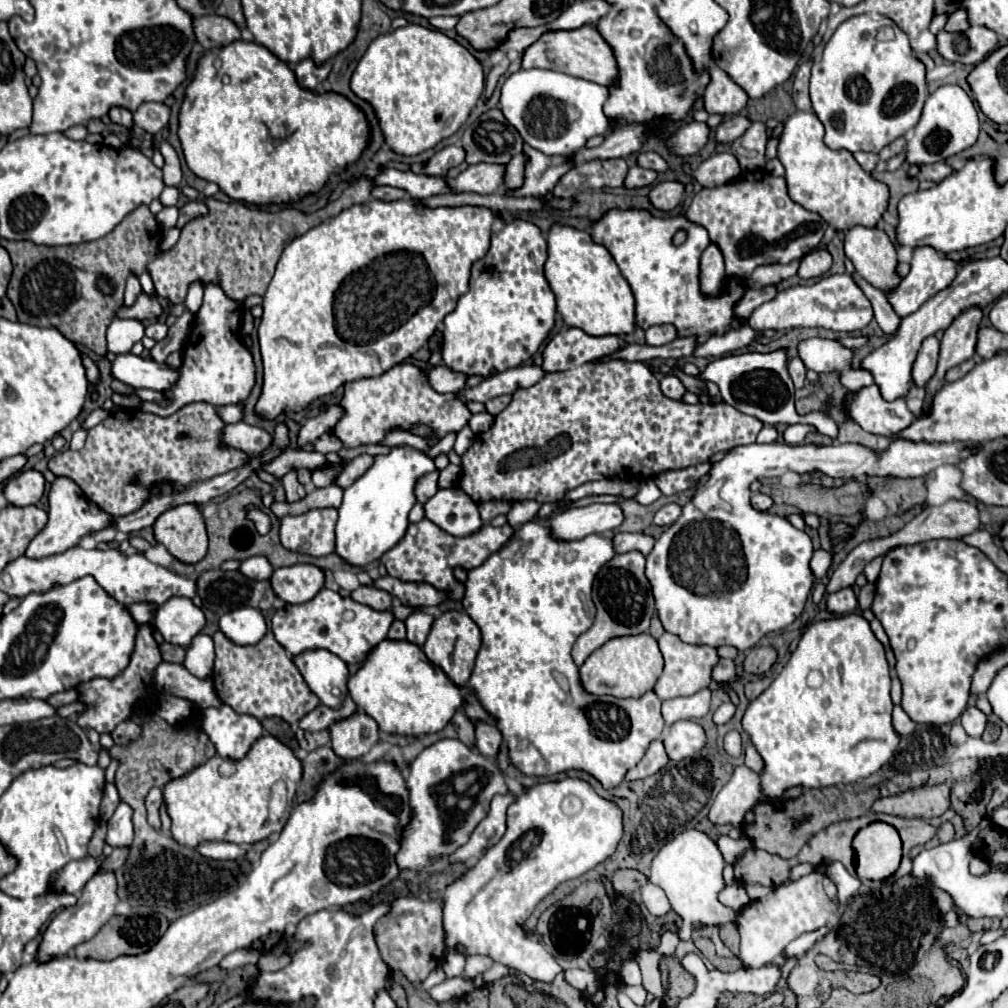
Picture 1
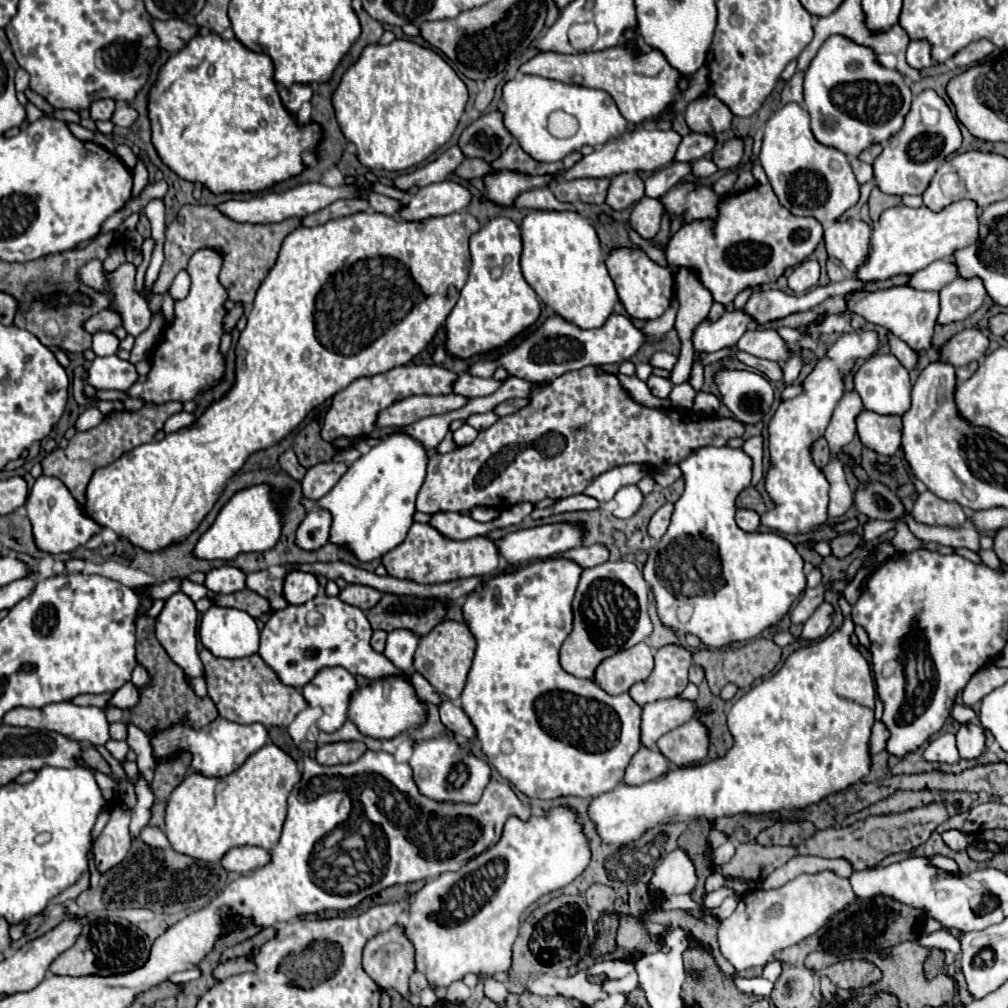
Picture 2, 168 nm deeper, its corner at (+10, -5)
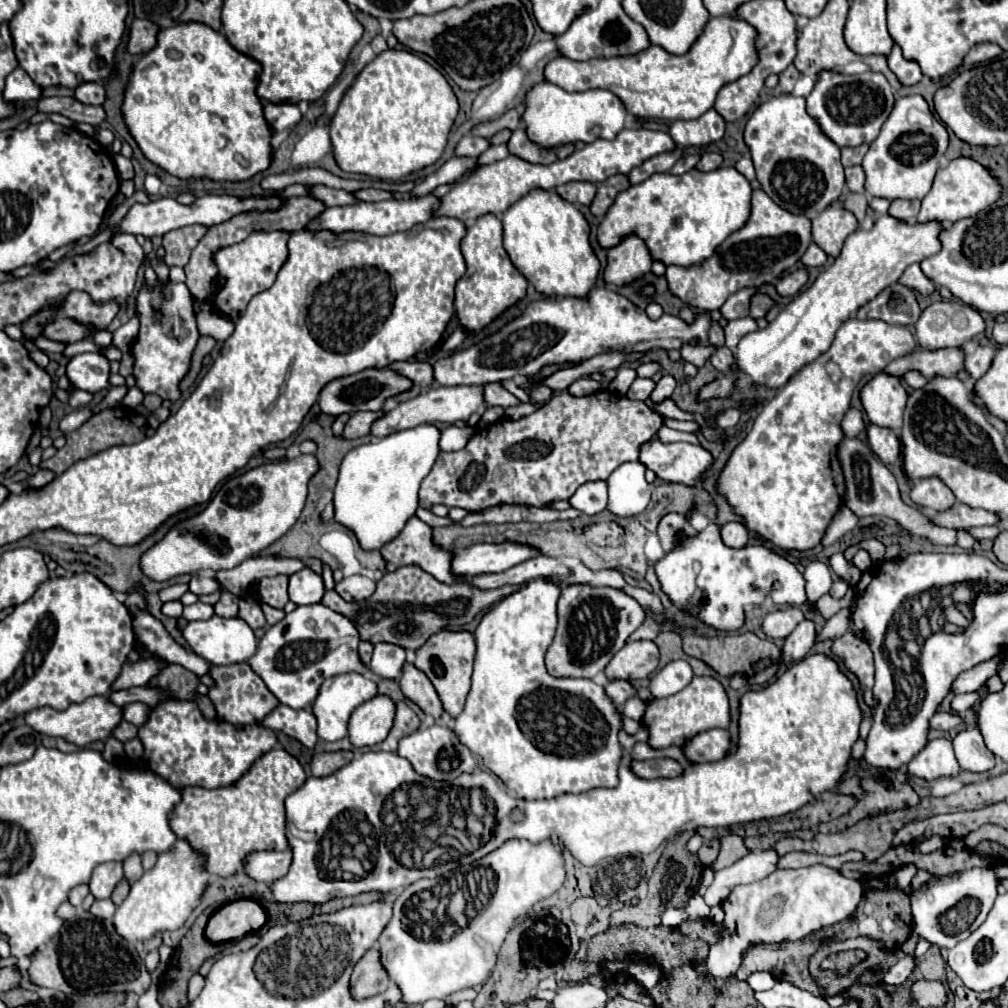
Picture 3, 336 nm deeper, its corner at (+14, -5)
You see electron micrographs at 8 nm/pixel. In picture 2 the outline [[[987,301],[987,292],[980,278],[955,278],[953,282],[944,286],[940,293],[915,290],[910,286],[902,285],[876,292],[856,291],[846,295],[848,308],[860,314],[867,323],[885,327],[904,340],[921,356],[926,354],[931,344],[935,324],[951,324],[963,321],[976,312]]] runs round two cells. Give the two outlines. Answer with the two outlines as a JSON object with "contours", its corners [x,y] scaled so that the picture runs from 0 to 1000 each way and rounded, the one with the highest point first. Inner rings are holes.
{"contours":[[[[947,276],[933,288],[931,321],[955,318],[979,299],[979,290],[972,276]]],[[[895,283],[869,290],[849,289],[839,293],[841,306],[853,312],[860,320],[878,324],[897,337],[914,353],[919,351],[924,341],[927,324],[933,309],[933,291],[908,288],[903,284]]]]}

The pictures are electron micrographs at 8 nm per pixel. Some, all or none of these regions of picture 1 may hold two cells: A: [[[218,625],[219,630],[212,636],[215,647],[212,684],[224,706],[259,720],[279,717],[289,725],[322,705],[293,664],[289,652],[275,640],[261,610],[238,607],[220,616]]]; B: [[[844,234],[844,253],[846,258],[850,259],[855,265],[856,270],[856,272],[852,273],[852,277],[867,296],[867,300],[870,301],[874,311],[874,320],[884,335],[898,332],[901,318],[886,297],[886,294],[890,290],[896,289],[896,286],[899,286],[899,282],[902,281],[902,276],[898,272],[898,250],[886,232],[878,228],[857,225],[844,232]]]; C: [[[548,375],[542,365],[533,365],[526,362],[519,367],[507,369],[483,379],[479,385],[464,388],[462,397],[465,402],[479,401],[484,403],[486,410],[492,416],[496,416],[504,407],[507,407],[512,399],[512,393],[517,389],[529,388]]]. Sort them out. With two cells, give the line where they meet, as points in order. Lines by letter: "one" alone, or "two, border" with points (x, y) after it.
A: two, border (219, 630), (238, 644), (253, 644), (268, 630)
B: two, border (856, 271), (870, 284), (886, 293)
C: two, border (511, 394), (499, 394), (488, 399), (485, 403)

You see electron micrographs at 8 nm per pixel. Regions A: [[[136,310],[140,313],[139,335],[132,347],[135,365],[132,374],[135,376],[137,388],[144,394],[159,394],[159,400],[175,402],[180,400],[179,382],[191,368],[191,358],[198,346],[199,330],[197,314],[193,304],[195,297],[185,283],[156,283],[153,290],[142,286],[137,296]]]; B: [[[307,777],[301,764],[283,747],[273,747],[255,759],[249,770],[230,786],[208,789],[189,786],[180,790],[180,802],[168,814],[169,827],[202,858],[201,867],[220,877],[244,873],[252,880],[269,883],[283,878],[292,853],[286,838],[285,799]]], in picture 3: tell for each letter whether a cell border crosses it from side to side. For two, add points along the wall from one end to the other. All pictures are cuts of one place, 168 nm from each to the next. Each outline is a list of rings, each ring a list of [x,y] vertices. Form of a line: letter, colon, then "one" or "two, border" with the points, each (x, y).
A: one
B: two, border (287, 849), (251, 851), (244, 858), (242, 872)

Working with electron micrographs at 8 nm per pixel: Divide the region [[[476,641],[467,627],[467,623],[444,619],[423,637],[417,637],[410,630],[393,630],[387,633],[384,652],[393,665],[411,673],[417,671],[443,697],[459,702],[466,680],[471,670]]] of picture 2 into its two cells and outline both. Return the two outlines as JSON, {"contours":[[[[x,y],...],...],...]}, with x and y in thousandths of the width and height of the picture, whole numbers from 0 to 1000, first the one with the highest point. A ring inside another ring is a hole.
{"contours":[[[[440,614],[430,625],[417,632],[411,650],[411,666],[416,667],[439,691],[455,696],[467,665],[472,636],[463,618]]],[[[390,625],[384,628],[381,647],[379,647],[390,660],[397,665],[408,668],[411,666],[411,650],[417,632],[407,625]]]]}

